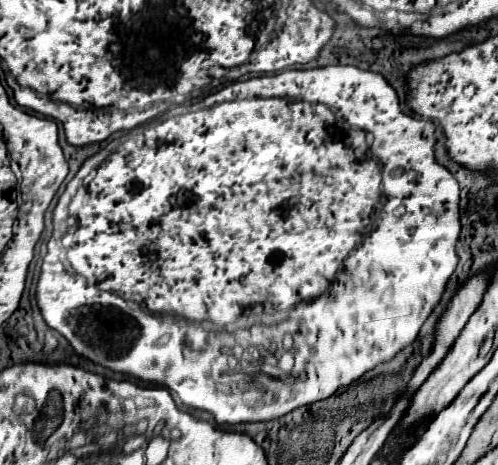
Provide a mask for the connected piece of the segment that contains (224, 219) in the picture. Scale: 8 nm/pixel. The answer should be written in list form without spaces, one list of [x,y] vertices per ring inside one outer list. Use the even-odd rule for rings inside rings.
[[[330,65],[330,67],[316,67],[316,69],[286,69],[286,71],[282,71],[282,73],[276,73],[276,75],[262,75],[262,77],[252,77],[252,79],[248,79],[248,81],[240,81],[240,83],[232,83],[232,85],[228,85],[228,87],[224,87],[224,89],[220,89],[220,91],[218,91],[218,93],[212,93],[212,95],[208,95],[208,97],[204,97],[204,99],[202,99],[202,103],[200,103],[200,105],[198,105],[198,107],[202,107],[202,109],[198,109],[198,111],[186,111],[186,113],[182,113],[182,115],[176,115],[176,117],[168,117],[168,119],[164,119],[164,121],[158,121],[158,123],[154,123],[154,125],[148,125],[148,127],[144,127],[144,129],[140,129],[140,131],[138,131],[138,133],[132,133],[132,135],[128,135],[128,137],[126,137],[126,139],[120,139],[120,141],[118,141],[118,143],[116,143],[116,145],[114,145],[114,149],[112,149],[112,151],[109,151],[109,150],[110,150],[110,149],[109,149],[109,148],[106,148],[106,147],[105,147],[105,148],[101,148],[101,149],[100,149],[100,151],[98,151],[98,153],[96,153],[96,155],[92,155],[92,157],[88,157],[88,159],[86,159],[86,161],[84,161],[84,163],[82,163],[82,167],[80,167],[80,171],[78,171],[78,173],[76,173],[76,177],[74,177],[74,179],[72,179],[72,180],[71,180],[71,181],[70,181],[70,182],[69,182],[69,183],[68,183],[68,184],[67,184],[67,186],[66,186],[66,188],[65,188],[65,191],[64,191],[64,192],[63,192],[63,193],[62,193],[62,195],[60,195],[60,197],[59,197],[59,199],[58,199],[58,202],[57,202],[57,205],[56,205],[56,207],[54,207],[54,217],[52,217],[52,225],[53,225],[53,226],[54,226],[54,235],[52,235],[52,239],[50,239],[50,241],[48,241],[48,253],[46,253],[46,257],[44,257],[44,265],[46,265],[46,263],[48,263],[48,265],[52,265],[52,267],[48,267],[48,269],[46,269],[46,267],[44,267],[44,269],[42,269],[42,271],[40,271],[40,277],[38,277],[38,285],[36,285],[36,303],[38,303],[38,307],[40,307],[40,313],[42,313],[42,319],[44,319],[44,321],[46,321],[46,325],[48,325],[48,327],[50,327],[50,329],[54,329],[54,331],[58,331],[58,333],[60,333],[60,335],[64,335],[64,337],[66,337],[66,339],[68,339],[68,341],[70,341],[70,345],[72,345],[72,347],[74,347],[74,351],[76,351],[76,353],[78,353],[78,355],[80,355],[80,357],[88,357],[88,359],[90,359],[90,361],[94,361],[94,363],[100,363],[100,365],[104,365],[104,367],[110,367],[110,369],[112,369],[112,371],[118,371],[118,373],[126,373],[126,375],[132,375],[132,377],[138,377],[138,379],[142,379],[142,381],[150,381],[150,383],[158,383],[158,385],[164,385],[164,387],[166,387],[166,389],[170,389],[170,391],[172,391],[172,393],[176,393],[176,395],[178,395],[178,399],[180,399],[180,401],[182,401],[182,403],[184,403],[184,405],[186,405],[186,407],[194,407],[194,409],[202,409],[202,411],[208,411],[208,413],[212,413],[212,415],[214,415],[214,419],[216,419],[216,421],[218,421],[218,423],[230,423],[230,425],[236,425],[236,423],[254,423],[254,421],[272,421],[272,419],[278,419],[278,417],[284,417],[284,415],[286,415],[286,413],[290,413],[290,411],[292,411],[292,409],[296,409],[296,407],[300,407],[300,405],[310,405],[310,403],[316,403],[316,401],[324,401],[324,399],[328,399],[328,397],[332,397],[332,395],[334,395],[334,393],[336,393],[336,391],[338,391],[338,389],[340,389],[340,387],[346,387],[346,385],[350,385],[350,383],[352,383],[352,381],[356,381],[356,379],[358,379],[358,377],[362,377],[362,375],[364,375],[364,373],[366,373],[366,371],[370,371],[370,369],[374,369],[374,367],[376,367],[376,365],[380,365],[380,363],[384,363],[384,361],[390,361],[390,359],[392,359],[392,357],[394,357],[394,355],[396,355],[396,353],[398,353],[398,351],[402,351],[402,349],[404,349],[404,347],[408,347],[408,345],[412,345],[412,343],[414,343],[414,339],[416,339],[416,337],[418,337],[418,333],[420,333],[420,329],[422,329],[422,325],[424,325],[424,321],[426,321],[426,319],[428,319],[428,317],[430,317],[430,315],[432,315],[432,311],[434,311],[434,309],[436,309],[436,305],[438,305],[438,303],[440,303],[440,299],[442,299],[442,293],[444,293],[444,289],[446,289],[446,283],[448,283],[448,279],[450,279],[450,277],[452,277],[452,273],[454,273],[454,269],[456,269],[456,265],[458,265],[458,253],[456,253],[456,243],[458,243],[458,237],[460,237],[460,209],[458,209],[458,193],[460,193],[460,191],[458,191],[458,181],[456,181],[456,177],[454,177],[454,175],[452,175],[452,173],[450,173],[450,171],[448,171],[448,169],[446,169],[446,167],[444,167],[444,165],[440,165],[440,163],[438,163],[438,161],[436,161],[436,157],[434,157],[434,147],[436,147],[436,141],[438,141],[438,139],[436,139],[436,133],[434,133],[434,123],[432,123],[432,121],[428,121],[428,119],[414,119],[414,117],[410,117],[410,115],[406,115],[406,113],[404,113],[404,111],[402,111],[402,107],[400,107],[400,101],[398,101],[398,93],[396,93],[396,91],[394,91],[394,87],[390,87],[390,83],[386,83],[386,79],[382,79],[382,75],[374,75],[374,73],[372,73],[372,71],[362,71],[362,69],[358,69],[358,67],[338,67],[338,65]],[[68,213],[70,213],[70,215],[72,215],[72,217],[74,217],[74,219],[76,219],[76,231],[70,231],[70,233],[72,233],[72,239],[62,239],[62,247],[64,247],[64,251],[66,251],[66,259],[68,259],[68,263],[70,263],[70,265],[72,265],[72,273],[76,273],[76,275],[80,275],[80,277],[84,277],[84,279],[86,279],[86,283],[88,283],[88,285],[94,285],[94,287],[88,287],[88,285],[86,285],[86,283],[84,283],[84,279],[78,279],[78,277],[76,277],[76,275],[72,275],[72,273],[68,273],[68,271],[66,271],[66,269],[64,269],[64,263],[62,263],[62,259],[60,259],[60,257],[62,257],[62,247],[60,247],[60,237],[62,237],[62,235],[64,235],[64,223],[66,223],[66,219],[68,219]],[[380,217],[382,217],[382,223],[376,223],[376,229],[374,229],[374,231],[372,231],[372,233],[370,233],[370,227],[374,227],[374,219],[380,219]],[[256,305],[268,305],[268,307],[266,307],[266,309],[282,309],[282,311],[292,311],[292,309],[294,309],[294,307],[298,307],[298,309],[294,309],[294,313],[292,313],[292,319],[294,319],[294,315],[296,315],[296,319],[294,319],[294,321],[292,321],[292,339],[294,339],[294,347],[292,347],[292,353],[294,353],[294,371],[292,371],[292,373],[290,373],[290,375],[288,375],[288,377],[286,377],[286,379],[284,379],[284,381],[278,381],[278,379],[272,379],[272,377],[268,377],[268,375],[266,375],[266,373],[262,373],[262,371],[260,371],[260,373],[236,373],[236,375],[234,375],[234,373],[230,373],[230,371],[228,371],[228,369],[226,369],[226,367],[222,367],[222,363],[220,363],[220,359],[208,359],[208,357],[200,357],[200,349],[194,349],[194,347],[192,347],[192,337],[194,337],[194,333],[196,333],[196,329],[198,329],[198,325],[196,325],[196,323],[188,323],[188,321],[182,321],[182,319],[190,319],[190,321],[214,321],[214,323],[218,323],[218,325],[222,325],[222,327],[224,327],[224,325],[226,325],[226,321],[230,321],[230,319],[238,319],[238,317],[240,317],[240,315],[242,315],[242,313],[246,313],[246,311],[250,311],[250,309],[254,309],[254,307],[256,307]],[[296,371],[302,371],[302,377],[300,377],[300,379],[298,379],[298,377],[296,377],[296,375],[294,375],[294,373],[296,373]]]

